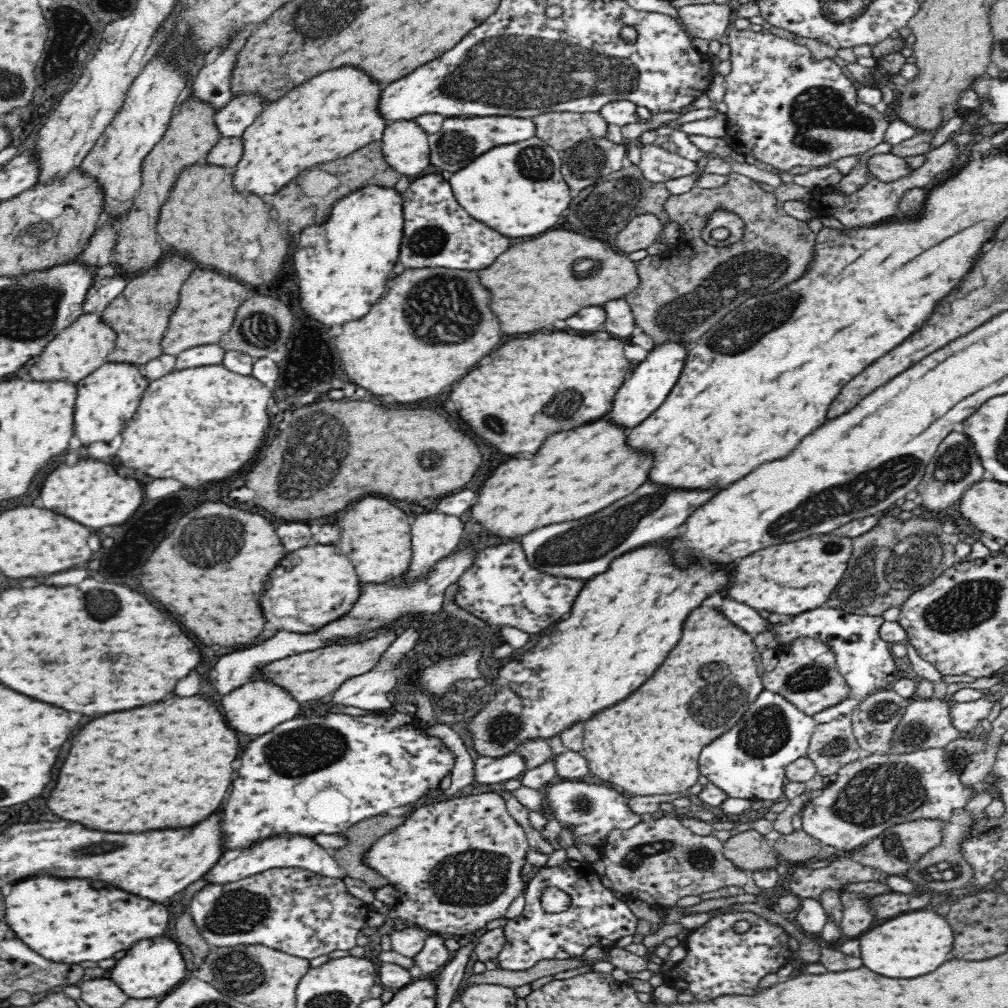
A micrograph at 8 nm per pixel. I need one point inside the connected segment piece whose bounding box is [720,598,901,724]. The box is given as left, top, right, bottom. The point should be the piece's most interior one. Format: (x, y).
(865, 661)

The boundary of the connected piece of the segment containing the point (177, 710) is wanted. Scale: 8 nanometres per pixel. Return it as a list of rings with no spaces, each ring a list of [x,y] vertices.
[[[172,696],[158,704],[94,720],[86,726],[86,730],[82,730],[82,734],[76,734],[48,806],[64,820],[80,822],[86,828],[106,832],[146,832],[194,826],[216,812],[222,804],[228,784],[232,782],[232,762],[236,758],[236,732],[226,724],[218,706],[204,696]]]

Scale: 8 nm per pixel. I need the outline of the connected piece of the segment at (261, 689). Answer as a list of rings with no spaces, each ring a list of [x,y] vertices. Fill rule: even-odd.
[[[254,672],[250,682],[246,682],[244,686],[240,686],[240,690],[232,690],[232,694],[222,698],[222,708],[226,714],[226,720],[230,722],[230,726],[238,732],[244,734],[254,734],[260,736],[264,734],[277,724],[290,720],[298,716],[300,712],[296,712],[298,704],[294,698],[290,698],[290,694],[286,694],[286,690],[270,684],[268,680],[262,678],[262,672]]]

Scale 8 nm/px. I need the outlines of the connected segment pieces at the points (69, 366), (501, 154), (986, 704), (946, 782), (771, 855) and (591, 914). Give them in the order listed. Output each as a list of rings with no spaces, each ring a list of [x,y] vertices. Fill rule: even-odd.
[[[86,312],[74,320],[74,322],[71,322],[66,328],[60,330],[46,345],[46,348],[35,358],[35,363],[30,368],[32,380],[39,380],[40,382],[42,380],[69,380],[77,383],[106,363],[107,356],[116,346],[117,334],[109,324],[103,321],[101,314],[102,312]]]
[[[534,136],[530,140],[516,142],[510,146],[496,146],[476,158],[470,166],[455,172],[449,183],[454,193],[454,199],[466,210],[466,213],[482,224],[490,226],[492,230],[498,230],[504,236],[520,238],[520,236],[536,236],[540,232],[546,232],[548,228],[554,228],[558,220],[562,218],[562,212],[570,206],[570,190],[560,172],[561,153],[546,146],[544,141]]]
[[[985,695],[973,702],[951,701],[950,723],[958,729],[958,732],[965,735],[979,726],[980,720],[984,720],[988,716],[988,712],[992,710],[992,703],[985,699]]]
[[[931,748],[908,754],[867,754],[856,762],[844,765],[837,772],[837,779],[822,789],[822,794],[808,800],[800,814],[802,830],[818,839],[823,845],[834,846],[846,853],[863,847],[866,843],[882,834],[891,825],[916,820],[916,818],[937,818],[943,822],[950,818],[952,810],[965,809],[968,798],[981,793],[991,793],[991,781],[979,788],[968,789],[960,781],[962,768],[946,767],[946,759],[959,756],[947,754],[944,749]]]
[[[757,831],[733,832],[723,843],[724,855],[740,870],[748,872],[775,868],[777,854],[772,843]]]
[[[566,859],[557,866],[540,867],[534,878],[526,881],[523,893],[526,906],[518,918],[508,920],[503,928],[507,944],[498,954],[499,968],[528,970],[538,960],[582,957],[591,946],[604,947],[606,953],[615,948],[618,939],[633,936],[639,919],[632,914],[625,900],[619,900],[604,887],[590,863]],[[545,887],[556,887],[572,897],[572,906],[560,914],[548,914],[541,909],[539,897]]]

